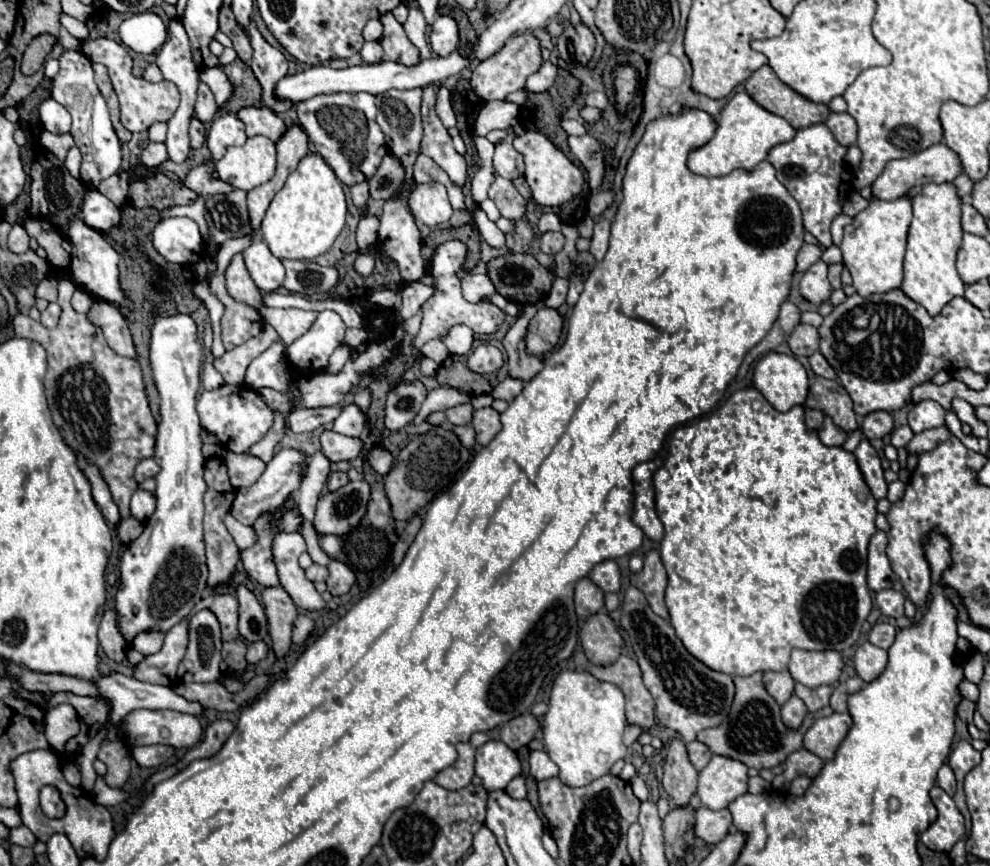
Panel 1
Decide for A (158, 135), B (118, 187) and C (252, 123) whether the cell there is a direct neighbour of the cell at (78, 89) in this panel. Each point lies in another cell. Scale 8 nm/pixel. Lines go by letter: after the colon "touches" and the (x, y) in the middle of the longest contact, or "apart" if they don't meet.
A: apart
B: touches (107, 177)
C: apart

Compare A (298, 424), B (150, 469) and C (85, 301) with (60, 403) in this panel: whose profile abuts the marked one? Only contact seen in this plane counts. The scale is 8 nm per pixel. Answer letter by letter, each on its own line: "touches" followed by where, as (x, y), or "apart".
A: apart
B: touches (136, 466)
C: touches (72, 304)

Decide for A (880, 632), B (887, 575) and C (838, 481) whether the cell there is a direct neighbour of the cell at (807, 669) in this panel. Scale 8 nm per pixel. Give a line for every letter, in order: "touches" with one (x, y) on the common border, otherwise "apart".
A: apart
B: apart
C: touches (811, 650)

